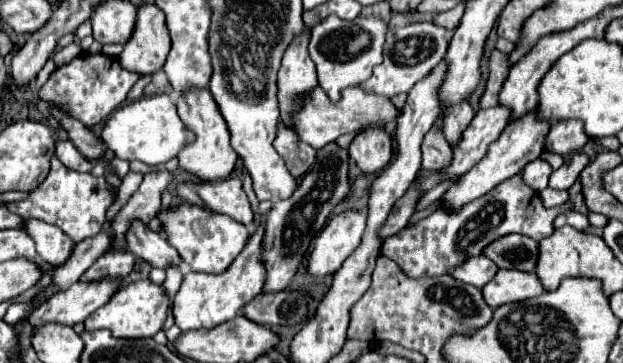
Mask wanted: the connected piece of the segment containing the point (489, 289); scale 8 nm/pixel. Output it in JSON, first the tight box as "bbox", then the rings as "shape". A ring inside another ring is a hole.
{"bbox":[481,269,543,309],"shape":[[[499,269],[499,273],[495,273],[493,281],[483,285],[481,293],[483,293],[485,301],[489,303],[489,307],[497,309],[499,305],[505,305],[505,303],[517,303],[517,301],[535,297],[535,295],[541,295],[543,287],[535,273]]]}

